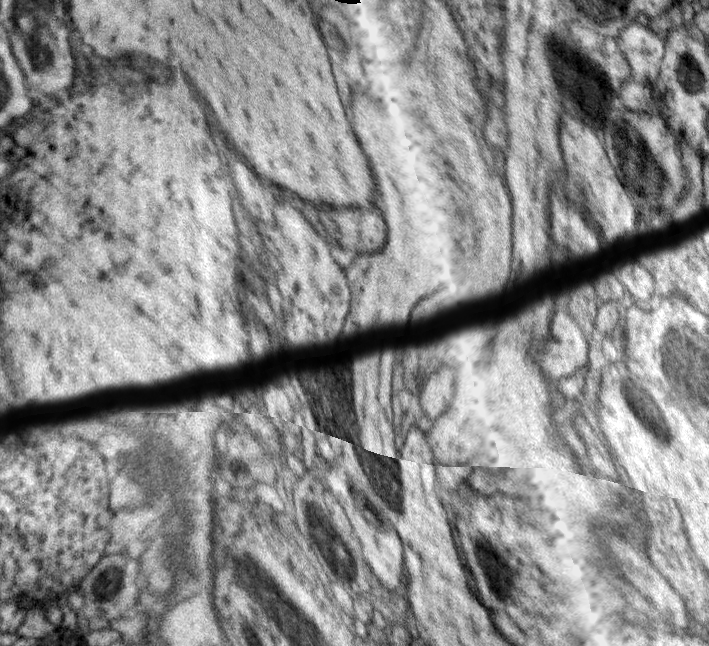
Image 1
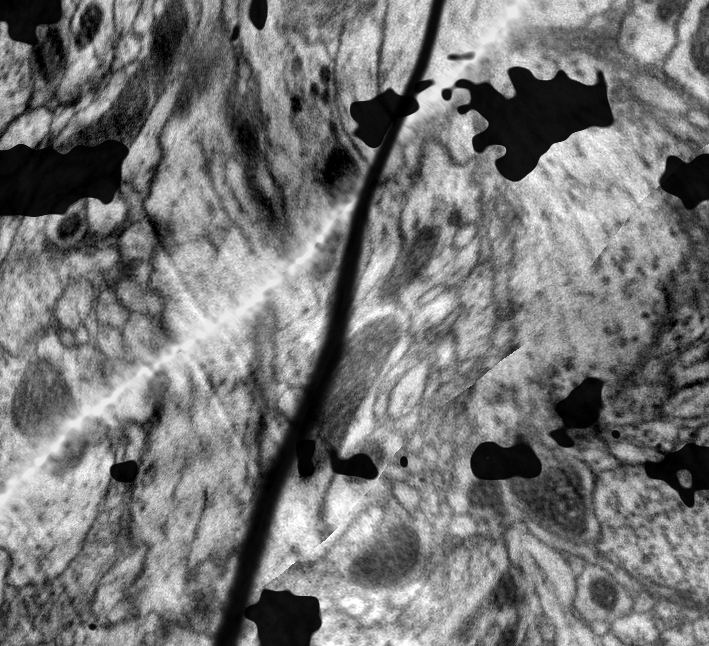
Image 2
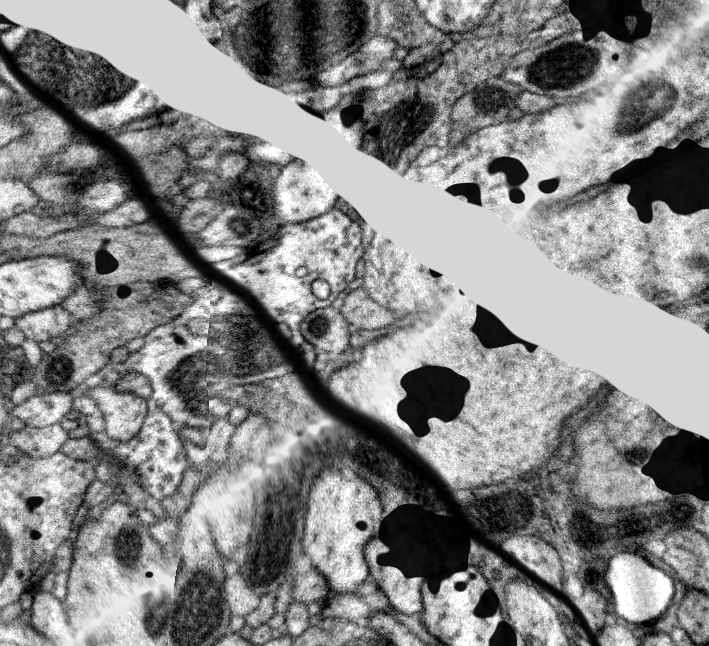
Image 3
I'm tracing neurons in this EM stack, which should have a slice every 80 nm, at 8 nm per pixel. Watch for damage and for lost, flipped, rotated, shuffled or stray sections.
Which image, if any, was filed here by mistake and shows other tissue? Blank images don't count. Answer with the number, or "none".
3

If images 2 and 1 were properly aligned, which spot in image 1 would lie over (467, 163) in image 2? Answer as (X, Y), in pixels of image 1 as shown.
(257, 228)

